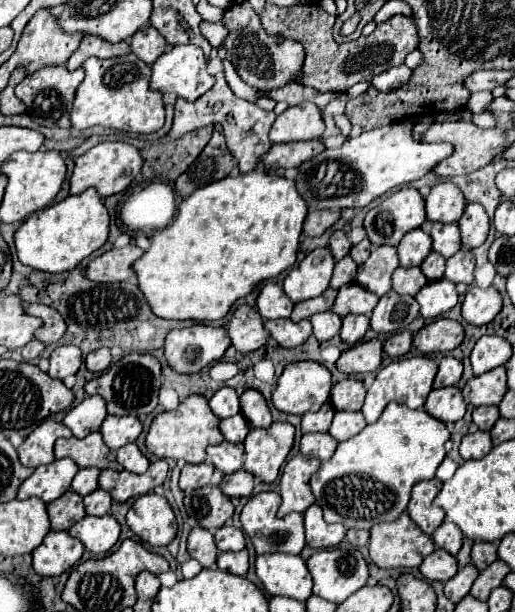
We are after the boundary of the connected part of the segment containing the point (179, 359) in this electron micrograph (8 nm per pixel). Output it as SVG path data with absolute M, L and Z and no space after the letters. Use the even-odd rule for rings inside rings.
M193 324L187 328L171 330L163 350L169 368L179 374L195 374L211 362L217 362L229 346L231 340L223 328Z

